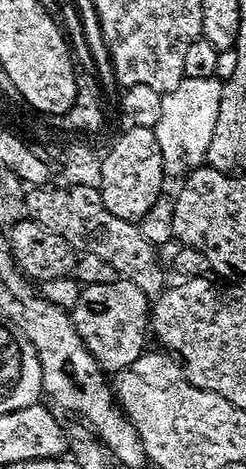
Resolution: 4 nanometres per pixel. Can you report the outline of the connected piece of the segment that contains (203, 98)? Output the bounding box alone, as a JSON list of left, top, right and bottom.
[153,75,224,177]

